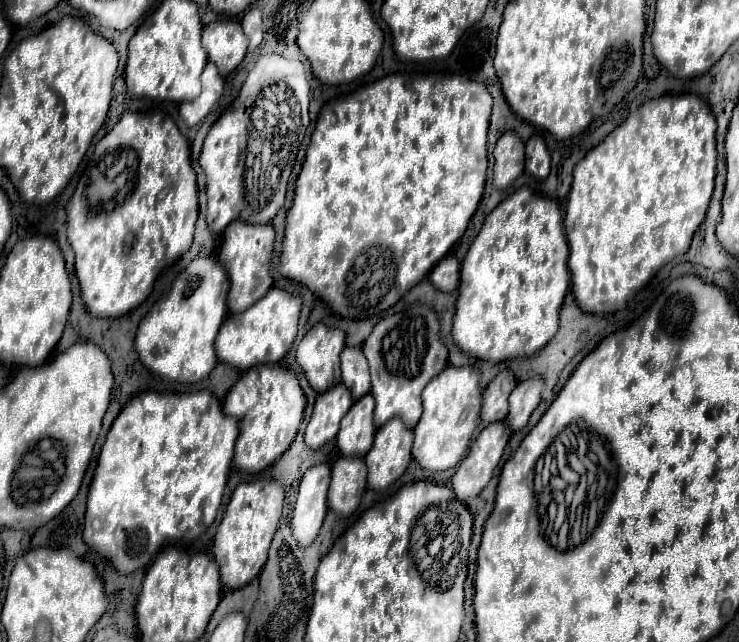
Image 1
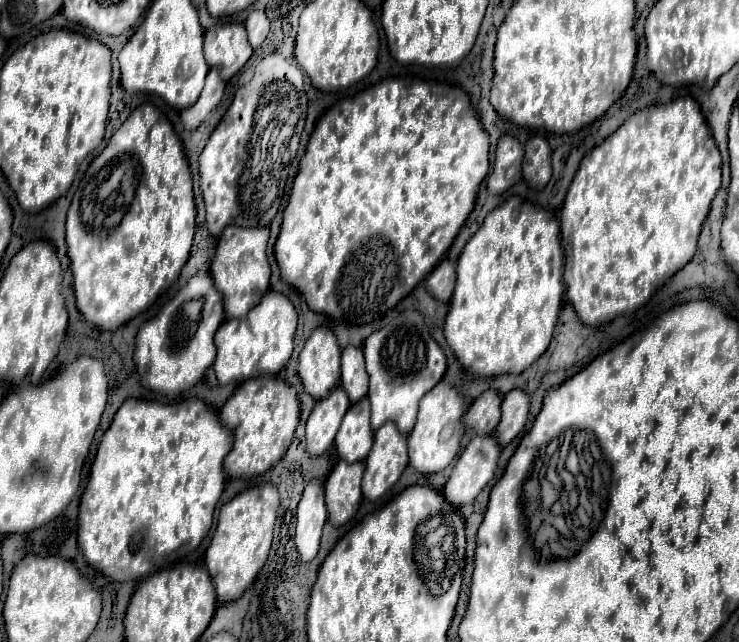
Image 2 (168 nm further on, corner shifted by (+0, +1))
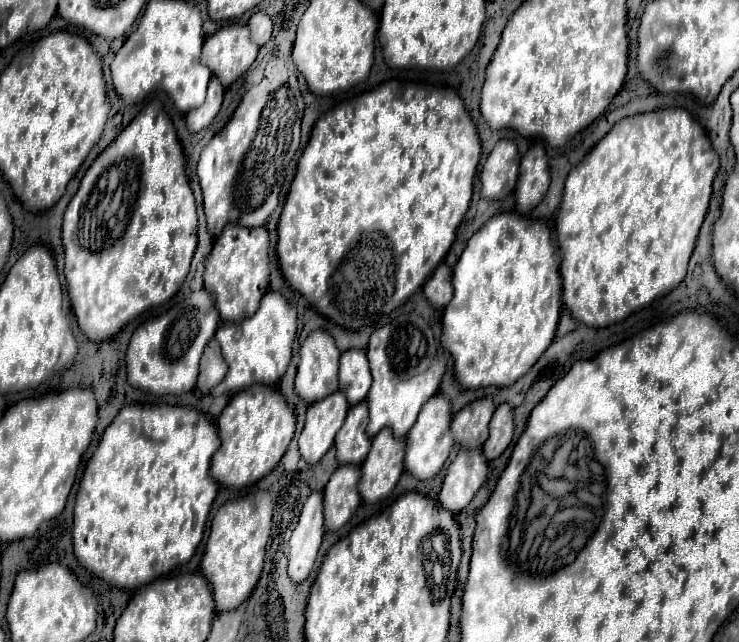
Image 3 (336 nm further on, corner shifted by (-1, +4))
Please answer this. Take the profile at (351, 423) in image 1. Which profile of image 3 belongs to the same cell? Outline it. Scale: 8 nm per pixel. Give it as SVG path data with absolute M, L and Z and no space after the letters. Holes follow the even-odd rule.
M366 402L356 404L348 410L344 426L336 434L338 440L338 462L360 466L366 460L366 452L370 450L370 436L366 436L368 424L368 406Z

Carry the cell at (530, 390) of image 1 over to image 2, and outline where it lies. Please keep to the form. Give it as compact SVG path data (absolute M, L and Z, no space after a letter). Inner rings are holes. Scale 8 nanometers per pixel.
M513 389L503 399L503 415L495 429L499 443L505 447L511 443L525 427L529 413L529 395L523 389Z

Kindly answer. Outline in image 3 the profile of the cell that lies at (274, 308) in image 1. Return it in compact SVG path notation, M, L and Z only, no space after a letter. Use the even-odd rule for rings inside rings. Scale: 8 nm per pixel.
M266 292L262 296L258 312L254 316L238 322L238 324L220 324L216 330L216 338L222 346L222 356L228 364L228 374L224 380L210 390L212 396L220 394L236 394L252 384L266 384L276 386L278 380L284 376L290 358L292 358L292 344L296 338L296 322L298 314L296 308L280 292Z

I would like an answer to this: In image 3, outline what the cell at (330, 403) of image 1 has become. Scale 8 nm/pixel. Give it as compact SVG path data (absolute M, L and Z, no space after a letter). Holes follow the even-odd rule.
M334 392L326 400L308 406L306 424L298 438L300 456L308 464L318 464L334 444L334 438L348 414L348 400Z

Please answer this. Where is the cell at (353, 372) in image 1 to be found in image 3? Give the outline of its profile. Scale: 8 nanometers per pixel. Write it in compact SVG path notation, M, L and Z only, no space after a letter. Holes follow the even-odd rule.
M346 350L340 356L340 372L338 372L338 392L342 392L350 406L364 402L368 390L372 386L372 374L366 358L366 350Z

